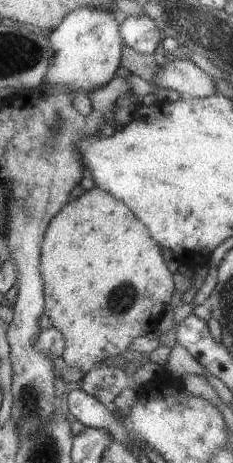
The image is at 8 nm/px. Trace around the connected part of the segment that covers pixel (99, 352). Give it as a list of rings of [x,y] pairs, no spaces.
[[[93,187],[84,191],[84,194],[77,198],[69,200],[68,204],[50,220],[41,244],[40,256],[40,272],[42,272],[43,288],[44,288],[44,310],[43,313],[53,322],[53,327],[62,332],[66,346],[64,347],[63,359],[68,366],[74,368],[82,368],[86,374],[90,372],[97,364],[103,364],[103,361],[110,360],[112,356],[121,356],[128,348],[128,345],[136,337],[146,335],[148,332],[155,331],[159,325],[164,312],[174,294],[173,274],[166,266],[162,257],[162,247],[146,230],[146,225],[142,224],[118,198],[114,198],[110,192],[102,190],[102,188]]]

